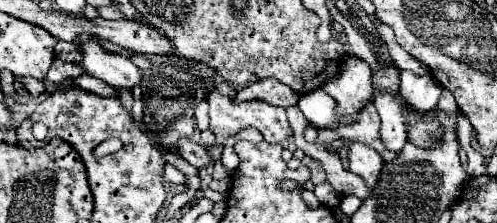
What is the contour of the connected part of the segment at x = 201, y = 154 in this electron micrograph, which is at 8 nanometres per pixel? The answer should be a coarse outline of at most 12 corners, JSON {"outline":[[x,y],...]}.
{"outline":[[195,139],[179,141],[179,155],[203,169],[211,161],[207,149]]}

